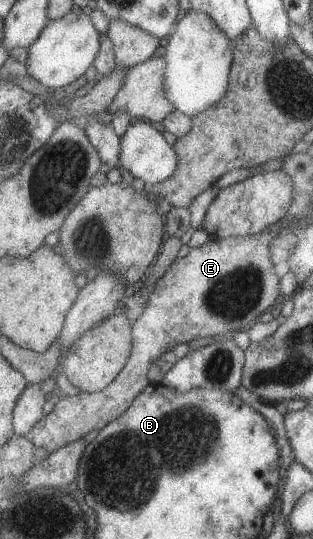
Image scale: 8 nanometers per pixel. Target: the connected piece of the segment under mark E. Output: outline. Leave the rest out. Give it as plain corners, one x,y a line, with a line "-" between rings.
275,230
261,231
251,236
209,239
199,247
189,249
183,257
175,257
167,270
154,282
152,293
142,315
131,323
132,347
129,358
119,374
100,391
88,393
80,391
73,396
60,394
59,400
46,416
41,417
27,434
27,438
37,449
52,453
58,448
77,439
82,439
91,430
101,430
111,420
122,415
131,401
147,386
147,369
165,350
172,350
177,344
188,343
192,338
222,338
226,332
247,329
275,302
279,292
279,278
273,269
270,257
270,243
279,236

